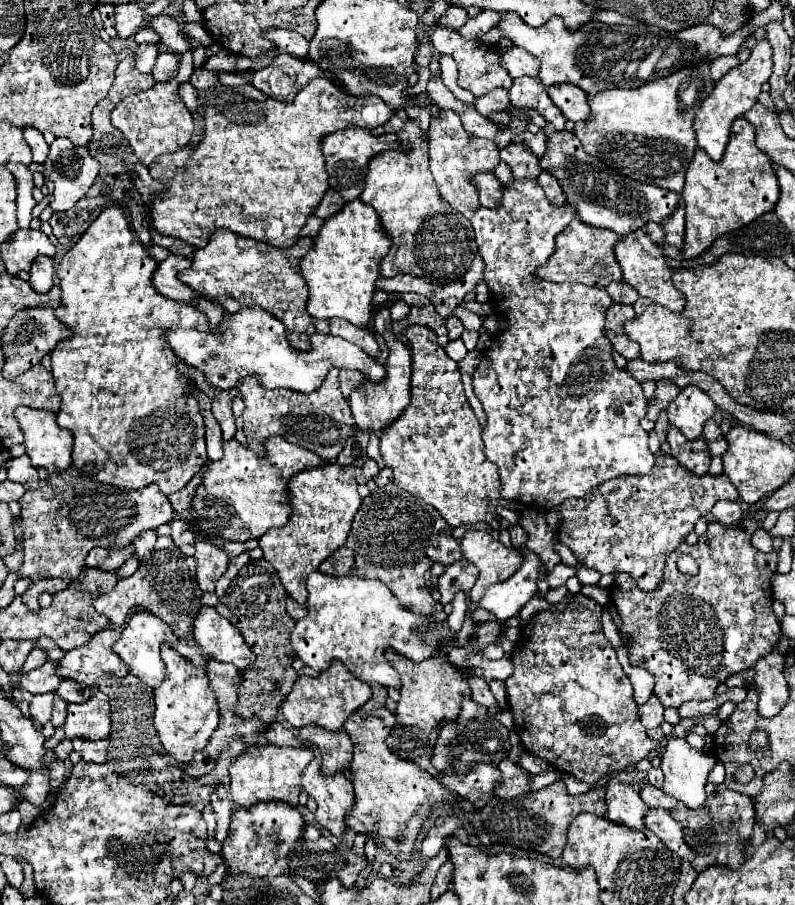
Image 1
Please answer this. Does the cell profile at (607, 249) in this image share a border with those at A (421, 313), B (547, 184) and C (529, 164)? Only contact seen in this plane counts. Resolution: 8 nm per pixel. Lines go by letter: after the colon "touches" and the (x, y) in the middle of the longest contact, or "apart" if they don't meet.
A: apart
B: apart
C: apart

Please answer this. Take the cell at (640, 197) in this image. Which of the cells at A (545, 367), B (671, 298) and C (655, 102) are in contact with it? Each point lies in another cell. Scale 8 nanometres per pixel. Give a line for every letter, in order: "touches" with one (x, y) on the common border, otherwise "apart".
A: touches (573, 206)
B: touches (642, 227)
C: touches (620, 171)

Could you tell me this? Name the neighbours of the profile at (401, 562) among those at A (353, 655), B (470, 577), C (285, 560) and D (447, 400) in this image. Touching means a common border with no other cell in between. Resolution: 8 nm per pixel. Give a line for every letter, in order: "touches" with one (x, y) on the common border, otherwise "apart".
A: touches (384, 583)
B: touches (454, 562)
C: touches (346, 538)
D: touches (425, 502)

